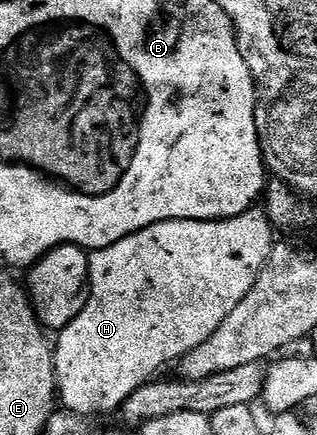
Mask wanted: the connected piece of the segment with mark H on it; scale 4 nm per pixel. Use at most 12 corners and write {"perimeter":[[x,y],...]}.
{"perimeter":[[265,211],[89,253],[52,348],[61,407],[117,413],[216,334],[272,247]]}

